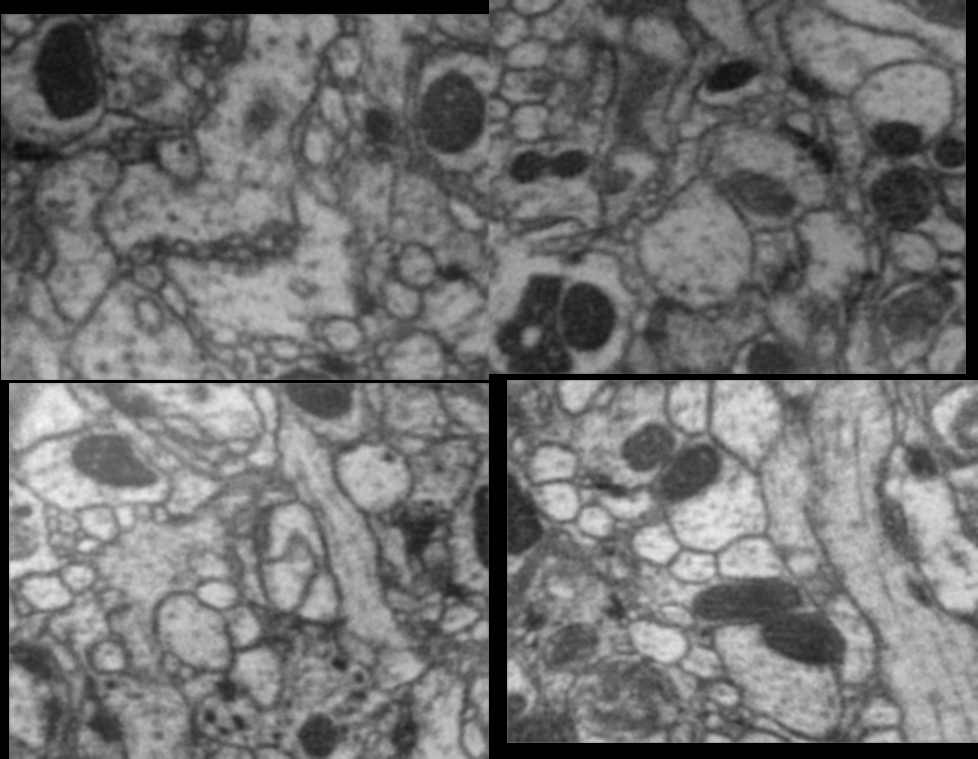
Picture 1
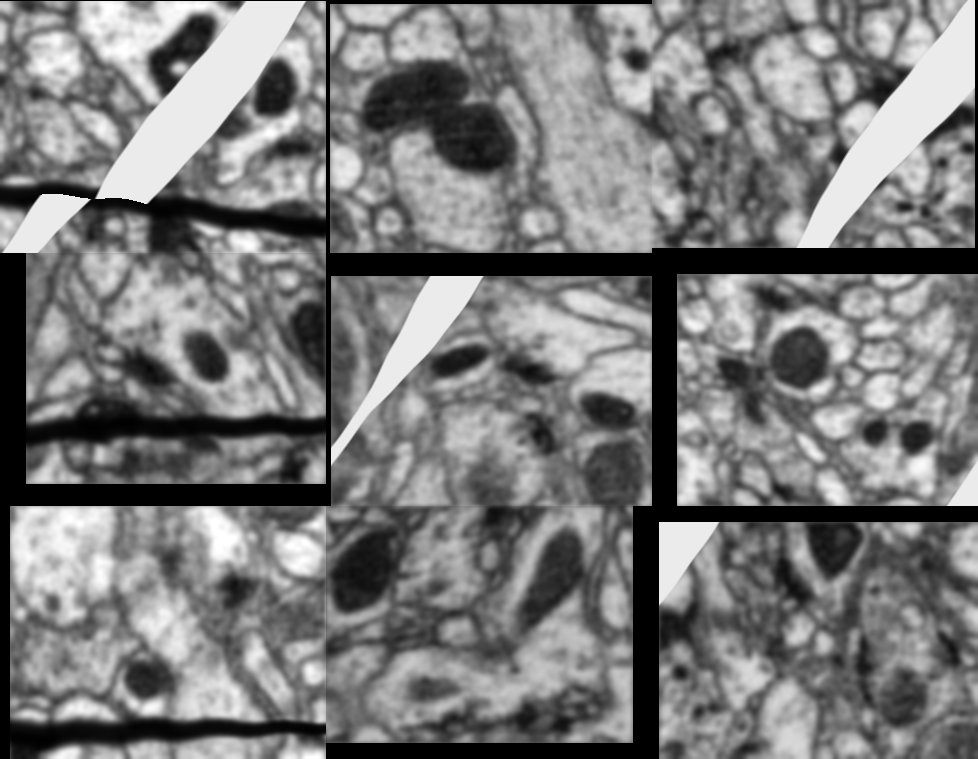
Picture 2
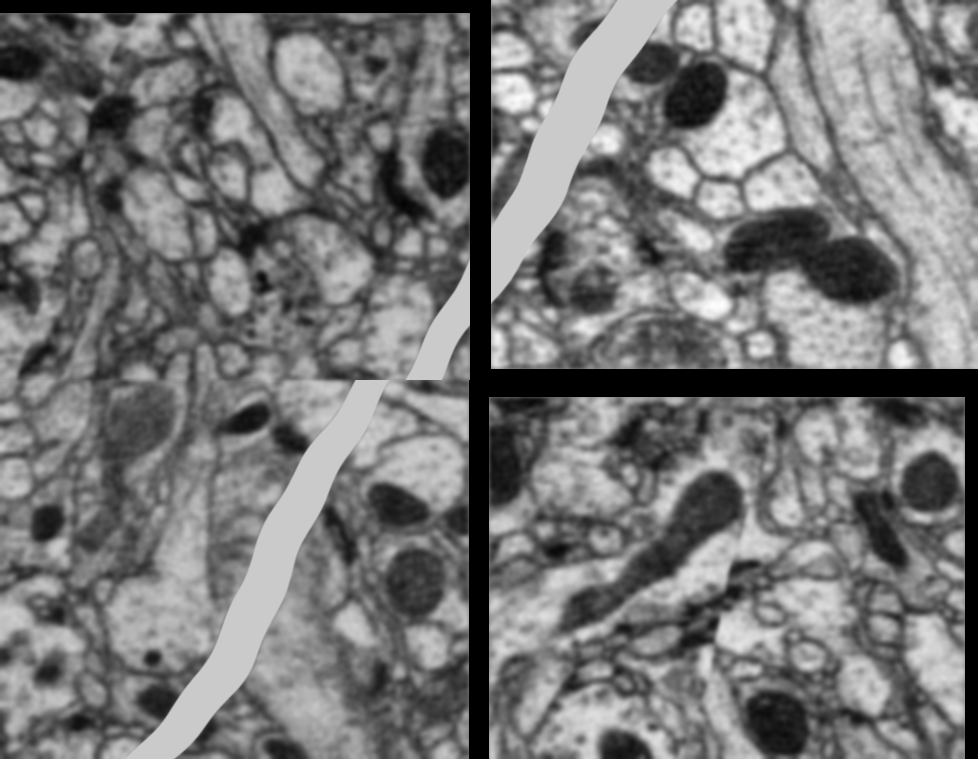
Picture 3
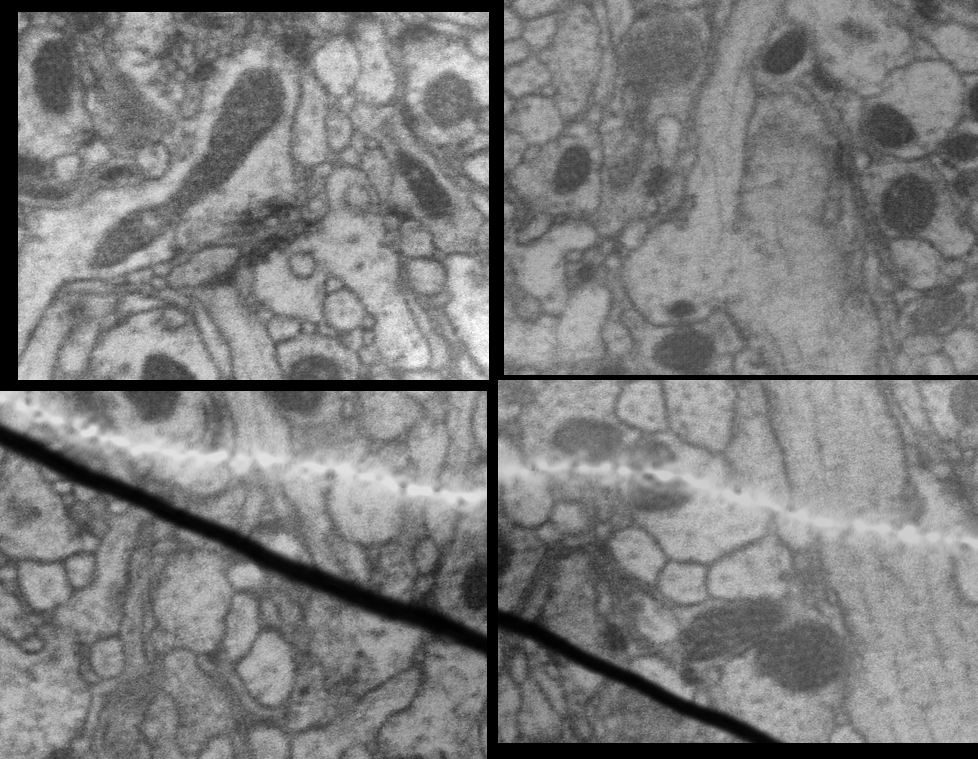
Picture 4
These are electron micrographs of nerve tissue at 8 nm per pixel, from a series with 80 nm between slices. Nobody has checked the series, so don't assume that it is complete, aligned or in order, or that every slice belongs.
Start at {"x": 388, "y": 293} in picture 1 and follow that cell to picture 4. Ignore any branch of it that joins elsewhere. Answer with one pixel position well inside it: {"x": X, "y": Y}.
{"x": 427, "y": 276}

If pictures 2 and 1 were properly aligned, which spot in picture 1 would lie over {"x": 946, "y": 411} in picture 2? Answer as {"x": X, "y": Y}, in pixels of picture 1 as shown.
{"x": 594, "y": 138}

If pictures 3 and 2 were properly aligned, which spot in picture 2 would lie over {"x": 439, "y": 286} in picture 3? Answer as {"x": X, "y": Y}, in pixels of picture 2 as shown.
{"x": 824, "y": 685}

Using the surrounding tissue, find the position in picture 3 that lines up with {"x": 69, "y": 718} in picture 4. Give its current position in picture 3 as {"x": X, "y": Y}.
{"x": 49, "y": 315}

